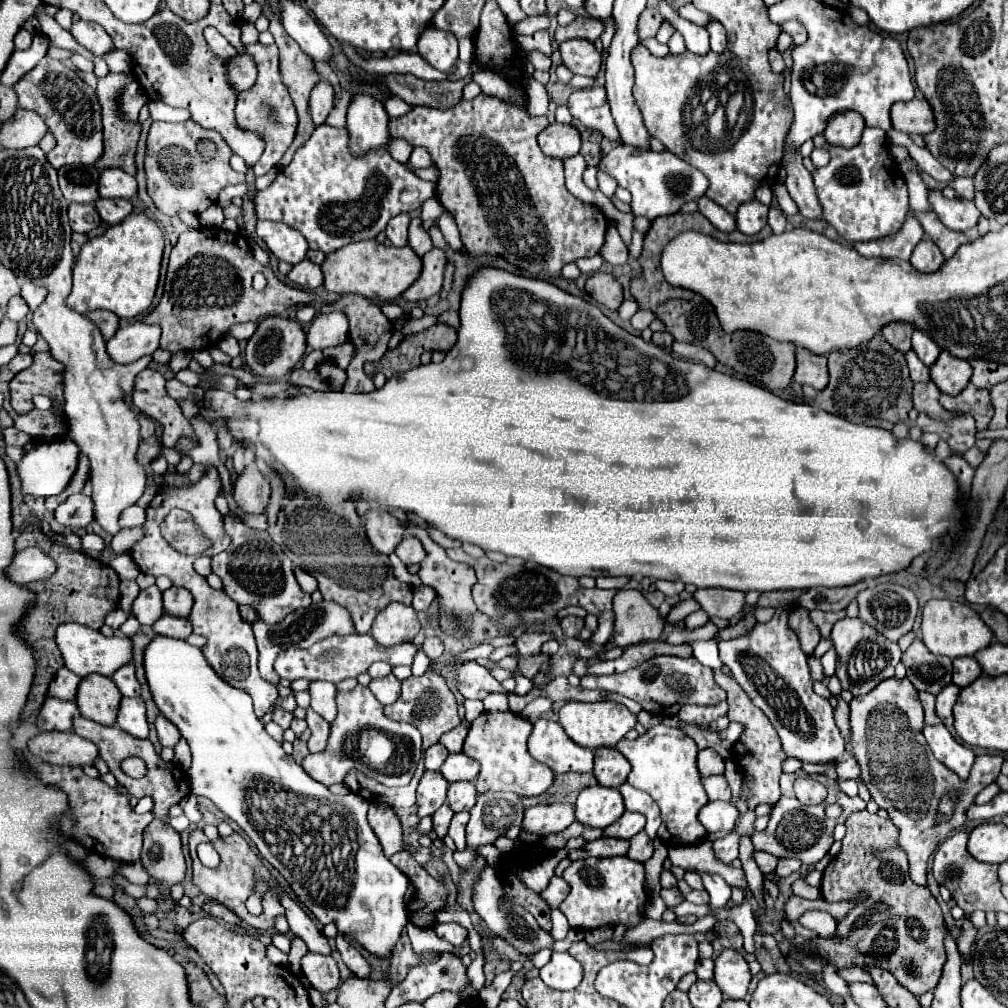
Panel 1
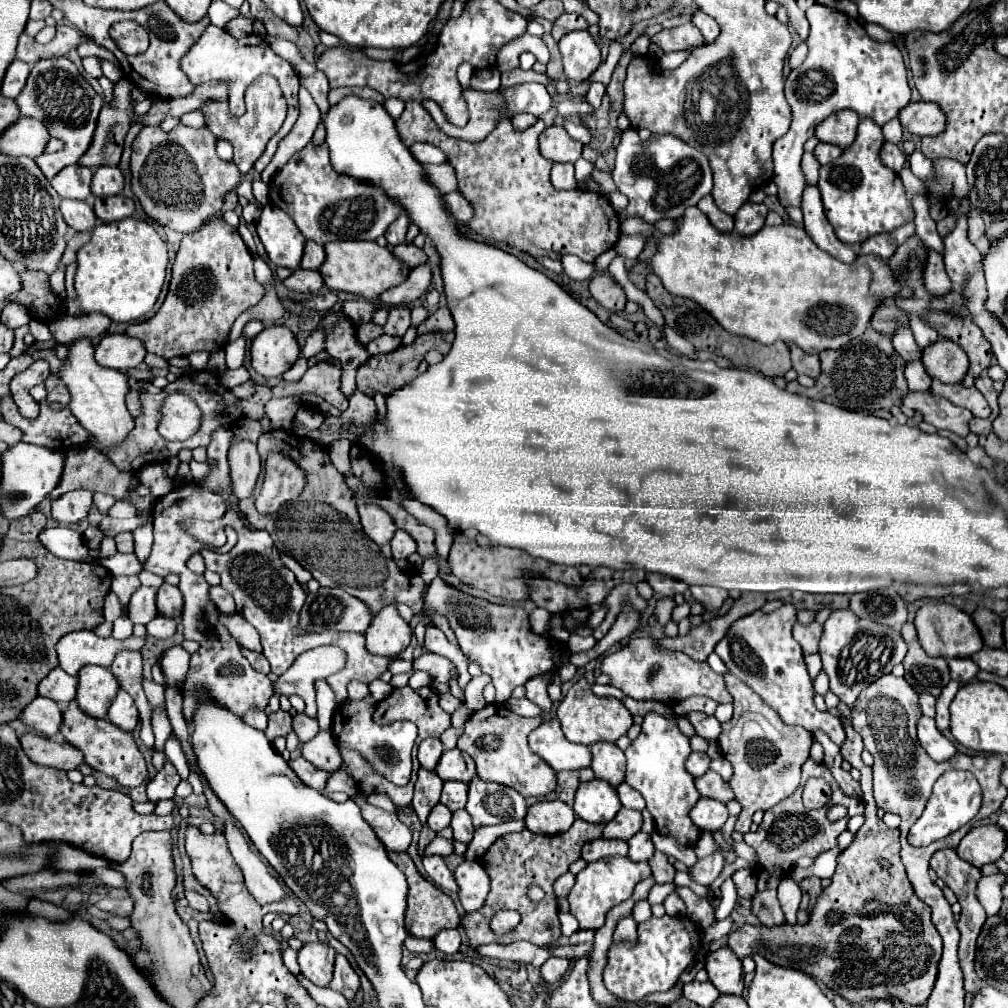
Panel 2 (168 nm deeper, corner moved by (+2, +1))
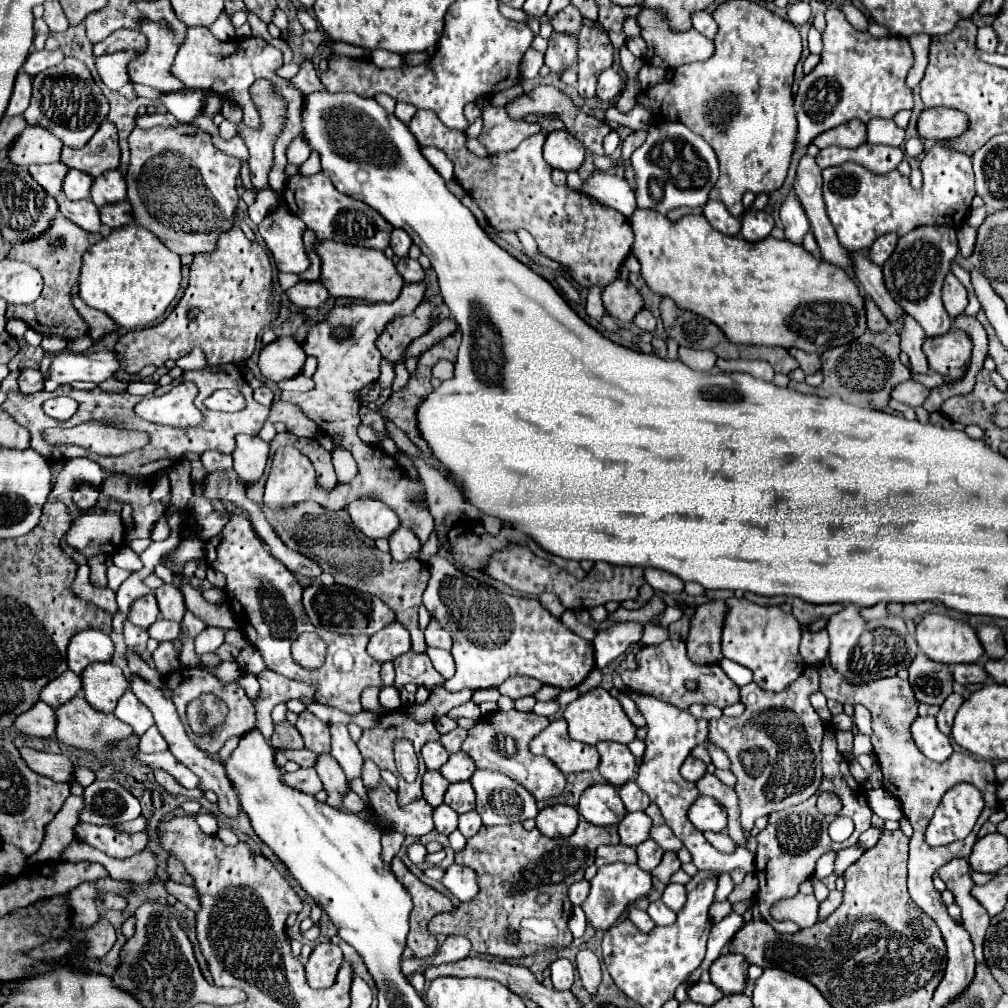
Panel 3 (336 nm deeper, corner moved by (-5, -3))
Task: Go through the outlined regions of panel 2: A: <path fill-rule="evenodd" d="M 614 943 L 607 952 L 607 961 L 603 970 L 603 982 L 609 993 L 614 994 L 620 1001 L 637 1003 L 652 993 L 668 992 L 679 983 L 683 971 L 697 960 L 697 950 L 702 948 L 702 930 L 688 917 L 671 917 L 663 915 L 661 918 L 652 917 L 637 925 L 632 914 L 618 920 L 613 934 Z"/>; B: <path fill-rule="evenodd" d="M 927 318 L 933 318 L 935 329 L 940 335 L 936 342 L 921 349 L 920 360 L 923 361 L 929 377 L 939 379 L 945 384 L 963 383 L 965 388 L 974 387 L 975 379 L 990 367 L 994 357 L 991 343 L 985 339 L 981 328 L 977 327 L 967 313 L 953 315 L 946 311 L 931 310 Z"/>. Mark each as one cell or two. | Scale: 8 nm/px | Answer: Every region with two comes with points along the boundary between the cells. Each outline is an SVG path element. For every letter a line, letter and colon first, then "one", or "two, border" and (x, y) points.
A: two, border (638, 925), (634, 940), (623, 939), (614, 942)
B: two, border (940, 337), (952, 339), (967, 356), (968, 367), (962, 377), (962, 382)

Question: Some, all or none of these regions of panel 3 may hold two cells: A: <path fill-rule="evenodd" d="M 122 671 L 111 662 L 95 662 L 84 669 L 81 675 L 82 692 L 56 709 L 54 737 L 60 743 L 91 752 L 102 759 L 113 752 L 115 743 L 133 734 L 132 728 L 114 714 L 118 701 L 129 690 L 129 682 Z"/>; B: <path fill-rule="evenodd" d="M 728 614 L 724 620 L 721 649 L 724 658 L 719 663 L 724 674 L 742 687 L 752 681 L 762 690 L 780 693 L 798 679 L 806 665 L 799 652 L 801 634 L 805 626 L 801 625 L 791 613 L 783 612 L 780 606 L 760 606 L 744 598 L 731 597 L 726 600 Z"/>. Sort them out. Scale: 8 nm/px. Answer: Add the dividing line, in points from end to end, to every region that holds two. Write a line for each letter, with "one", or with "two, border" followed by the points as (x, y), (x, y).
A: two, border (82, 692), (83, 697), (93, 707), (99, 711), (113, 713)
B: two, border (724, 658), (733, 660), (746, 667), (751, 672), (753, 680)

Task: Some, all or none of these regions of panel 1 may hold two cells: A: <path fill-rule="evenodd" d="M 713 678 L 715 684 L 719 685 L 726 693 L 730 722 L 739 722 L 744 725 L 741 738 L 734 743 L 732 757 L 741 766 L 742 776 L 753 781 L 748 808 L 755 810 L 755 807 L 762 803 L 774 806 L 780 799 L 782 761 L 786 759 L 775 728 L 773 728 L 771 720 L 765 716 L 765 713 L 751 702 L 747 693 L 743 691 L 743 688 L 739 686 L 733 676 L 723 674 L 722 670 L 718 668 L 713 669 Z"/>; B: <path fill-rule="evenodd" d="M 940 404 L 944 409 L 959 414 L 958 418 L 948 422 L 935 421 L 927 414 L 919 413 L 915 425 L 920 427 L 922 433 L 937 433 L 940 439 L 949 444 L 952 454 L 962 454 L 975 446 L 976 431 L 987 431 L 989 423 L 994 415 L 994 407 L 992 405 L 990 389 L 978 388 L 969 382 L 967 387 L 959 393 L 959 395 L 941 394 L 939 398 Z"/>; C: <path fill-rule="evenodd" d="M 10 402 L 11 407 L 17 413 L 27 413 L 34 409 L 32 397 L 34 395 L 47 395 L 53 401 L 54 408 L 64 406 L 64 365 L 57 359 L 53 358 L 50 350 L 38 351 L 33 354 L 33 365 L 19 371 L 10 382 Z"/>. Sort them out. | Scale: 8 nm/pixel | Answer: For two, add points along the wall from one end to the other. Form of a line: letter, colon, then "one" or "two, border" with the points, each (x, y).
A: one
B: two, border (959, 415), (961, 413), (968, 413), (975, 422), (976, 430)
C: one

